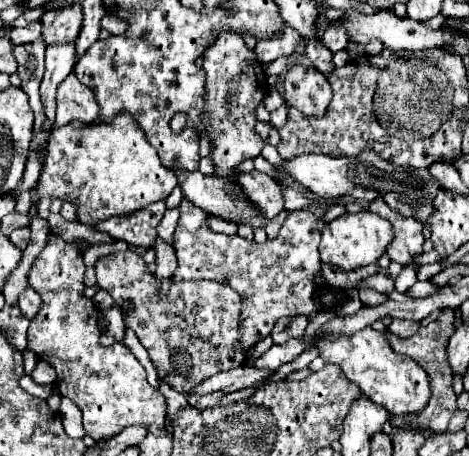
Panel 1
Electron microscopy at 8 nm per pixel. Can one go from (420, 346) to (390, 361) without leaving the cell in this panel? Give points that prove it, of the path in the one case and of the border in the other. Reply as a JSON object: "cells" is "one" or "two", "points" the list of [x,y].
{"cells":"two","points":[[385,333],[387,341],[394,352],[406,355],[427,371],[432,389],[429,404],[422,410],[422,413],[407,416],[391,416]]}

